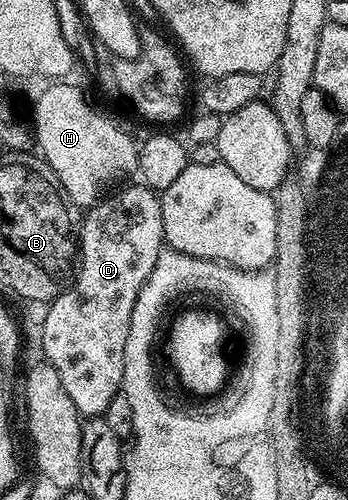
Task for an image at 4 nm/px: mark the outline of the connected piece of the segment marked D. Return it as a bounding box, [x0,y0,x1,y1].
[41,183,165,419]

